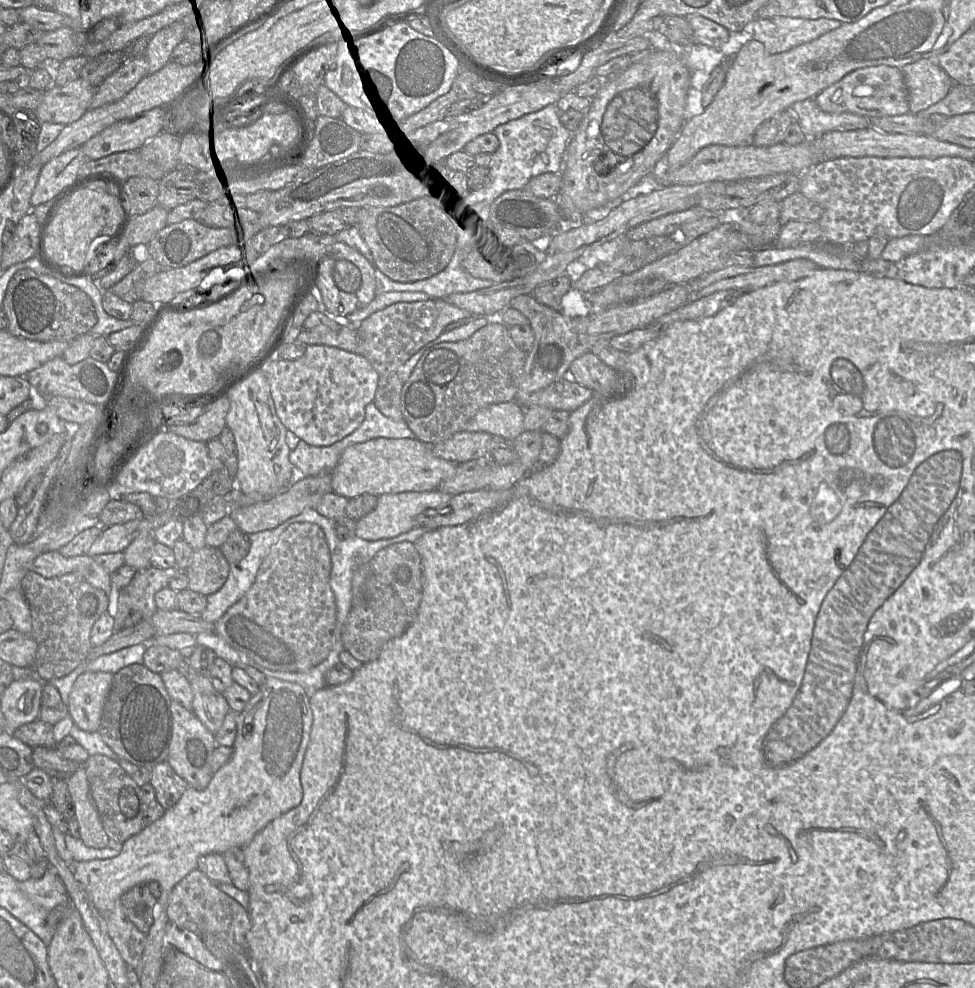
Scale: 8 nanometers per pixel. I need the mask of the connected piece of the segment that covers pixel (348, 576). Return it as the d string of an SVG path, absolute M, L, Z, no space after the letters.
M308 508L299 515L289 518L289 525L298 522L315 523L321 527L321 529L325 534L331 555L331 572L330 572L329 584L335 596L336 611L337 611L336 627L340 628L340 632L342 632L343 626L347 620L347 616L353 605L352 579L356 567L361 563L369 564L370 560L374 557L374 555L378 551L391 544L403 541L414 543L424 533L434 530L434 529L416 527L406 533L400 534L393 538L380 539L377 541L369 541L358 538L356 536L350 536L345 539L340 539L336 534L335 524L332 521L330 521L328 518L319 514L315 508Z

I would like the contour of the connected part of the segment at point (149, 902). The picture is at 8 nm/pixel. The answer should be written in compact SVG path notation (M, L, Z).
M139 884L126 891L121 901L130 921L144 934L154 922L156 898L151 894L148 884Z

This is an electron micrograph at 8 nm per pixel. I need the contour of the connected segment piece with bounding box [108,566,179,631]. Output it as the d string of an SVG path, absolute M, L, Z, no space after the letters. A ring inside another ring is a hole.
M150 566L137 571L131 583L119 595L108 595L108 612L116 620L115 631L123 629L123 623L132 610L141 612L142 620L149 620L158 610L155 594L169 587L170 580L178 571L177 566L168 569Z

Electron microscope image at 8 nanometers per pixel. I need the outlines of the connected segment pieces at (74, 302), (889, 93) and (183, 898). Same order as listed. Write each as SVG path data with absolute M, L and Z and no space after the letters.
M22 270L10 280L1 306L8 319L7 331L14 336L42 342L66 340L89 333L97 317L89 296L78 287L47 274Z
M887 65L854 70L839 82L819 93L815 100L818 106L827 113L850 112L868 119L902 115L909 112L908 90L902 69Z
M199 868L191 871L172 889L167 903L170 922L181 929L190 930L199 937L207 933L225 933L247 950L247 933L251 928L248 910L223 892Z

